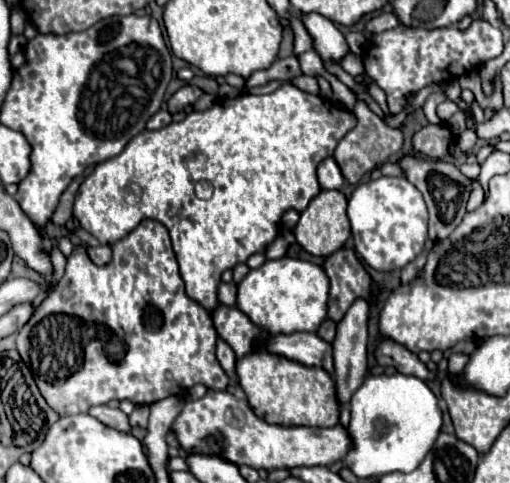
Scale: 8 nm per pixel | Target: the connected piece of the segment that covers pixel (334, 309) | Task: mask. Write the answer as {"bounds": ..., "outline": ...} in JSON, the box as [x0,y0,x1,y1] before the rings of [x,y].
{"bounds":[323,248,371,322],"outline":[[[353,248],[333,252],[323,264],[329,280],[329,318],[339,322],[357,298],[371,300],[371,276],[361,266]]]}

